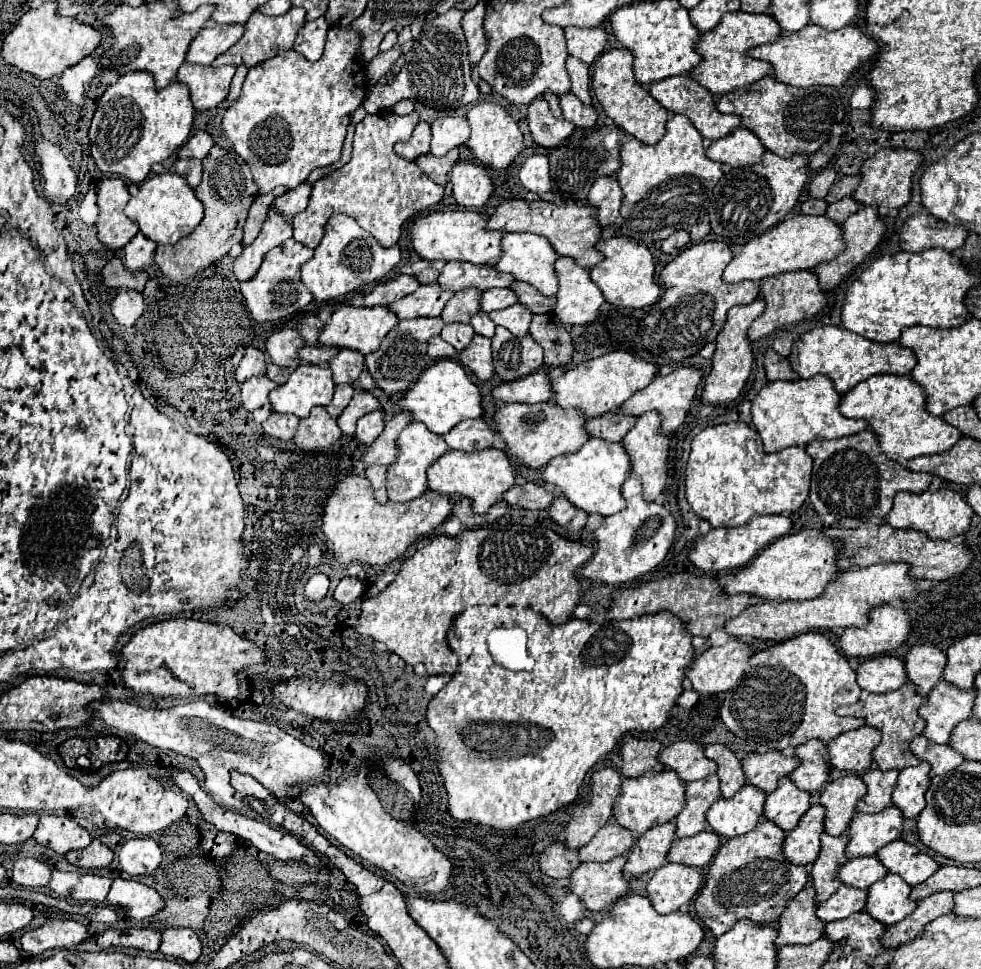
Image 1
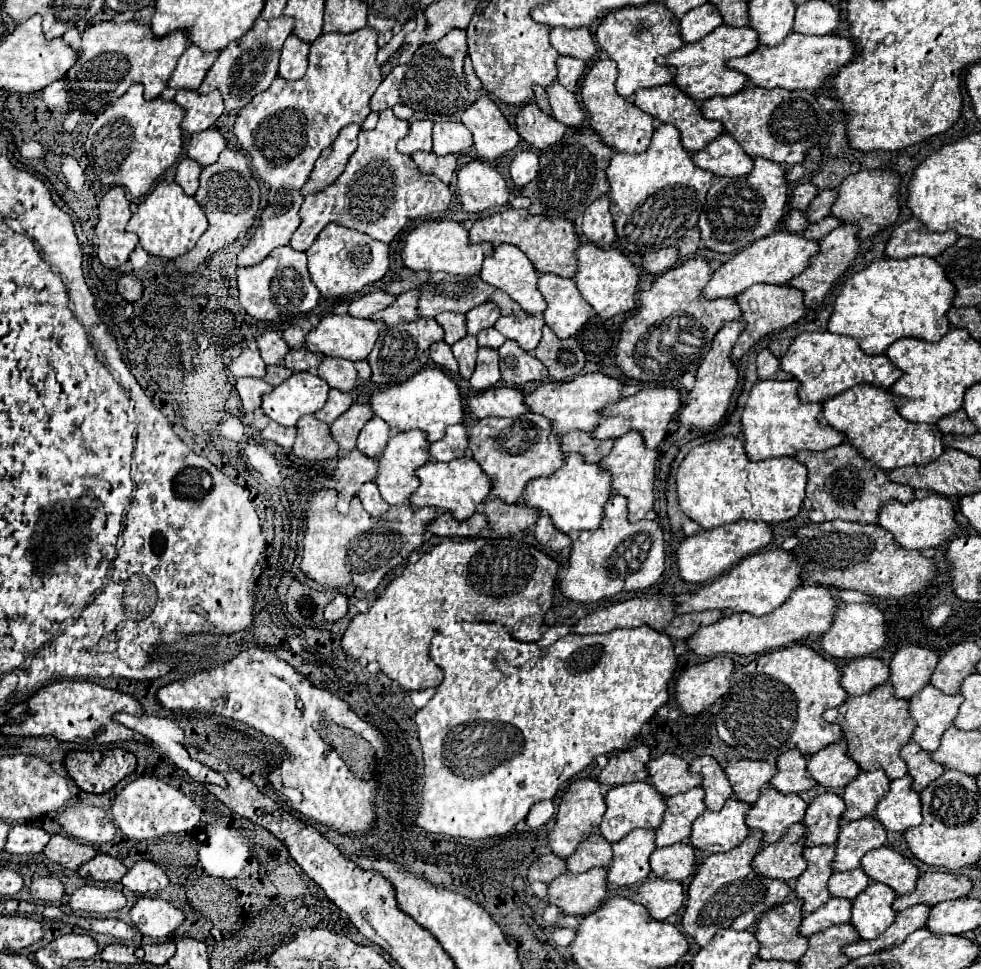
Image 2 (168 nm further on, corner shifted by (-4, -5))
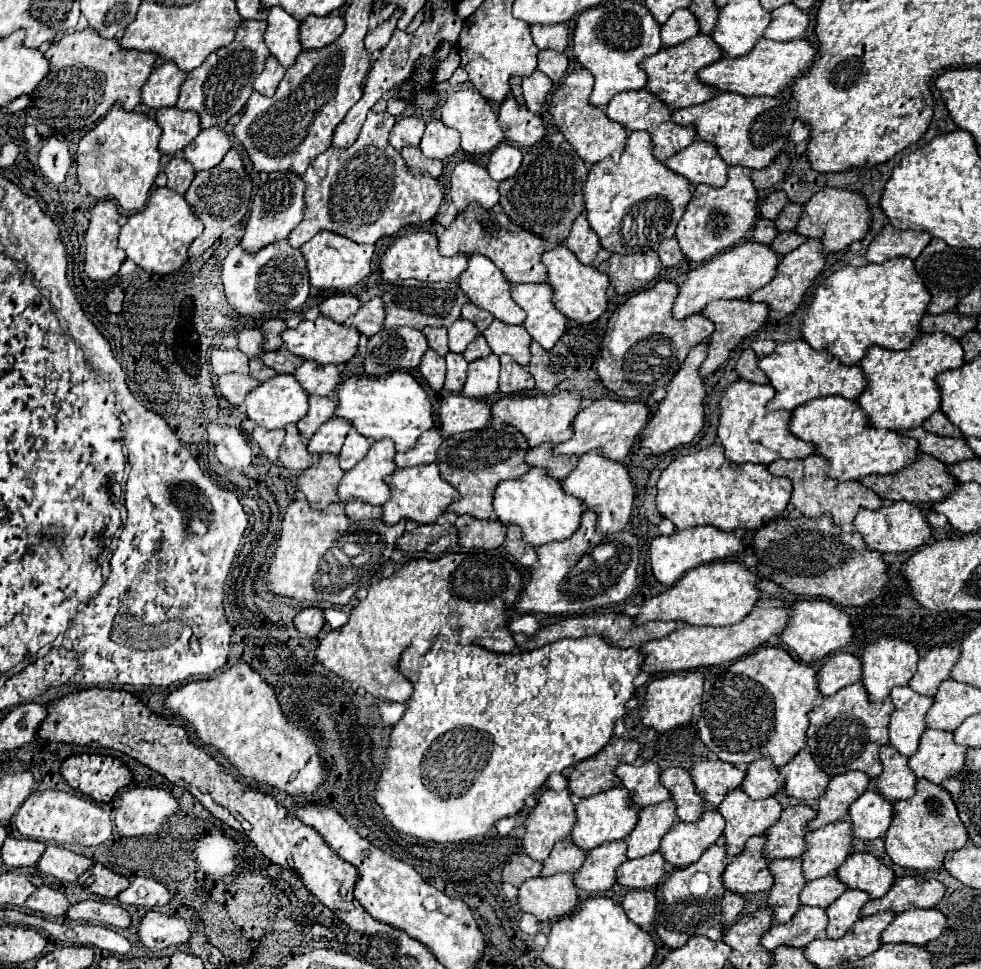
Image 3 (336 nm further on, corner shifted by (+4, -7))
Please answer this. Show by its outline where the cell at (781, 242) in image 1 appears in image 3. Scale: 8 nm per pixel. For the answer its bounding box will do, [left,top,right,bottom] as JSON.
[672,241,780,321]

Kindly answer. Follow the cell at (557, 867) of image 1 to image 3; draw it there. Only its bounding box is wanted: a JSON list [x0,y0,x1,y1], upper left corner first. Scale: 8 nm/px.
[502,855,542,885]

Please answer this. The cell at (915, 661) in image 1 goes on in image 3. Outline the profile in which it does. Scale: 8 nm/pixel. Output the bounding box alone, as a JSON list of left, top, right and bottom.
[860,637,918,703]

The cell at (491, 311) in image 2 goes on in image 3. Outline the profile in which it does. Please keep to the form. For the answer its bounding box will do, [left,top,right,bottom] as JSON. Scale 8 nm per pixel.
[448,319,476,353]

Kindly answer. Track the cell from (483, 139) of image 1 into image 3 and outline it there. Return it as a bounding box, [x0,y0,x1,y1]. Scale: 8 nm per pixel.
[440,87,504,155]

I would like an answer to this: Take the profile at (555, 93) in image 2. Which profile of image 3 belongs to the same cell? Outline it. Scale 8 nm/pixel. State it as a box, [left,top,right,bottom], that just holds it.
[522,69,552,115]

